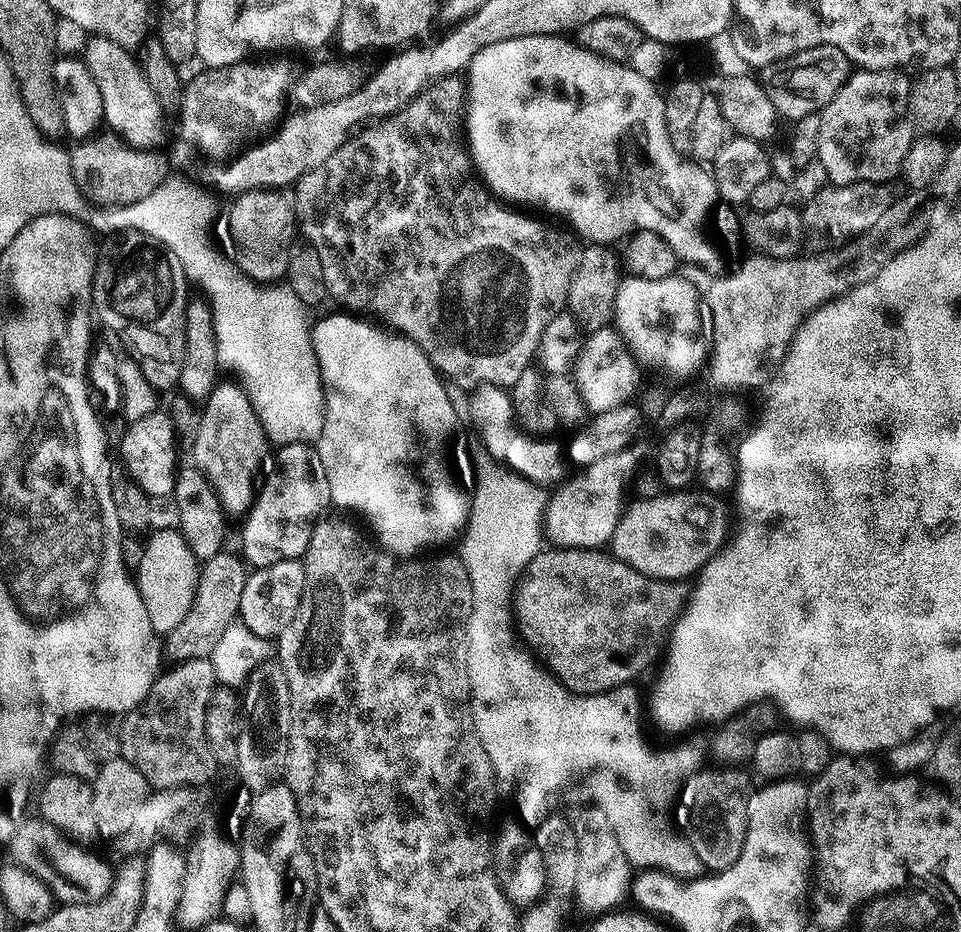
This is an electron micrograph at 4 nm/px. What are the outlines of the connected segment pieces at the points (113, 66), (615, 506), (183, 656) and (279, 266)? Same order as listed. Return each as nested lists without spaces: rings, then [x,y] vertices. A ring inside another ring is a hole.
[[[96,34],[93,40],[91,37],[85,43],[82,53],[84,65],[90,70],[90,78],[94,78],[98,91],[102,93],[102,110],[107,131],[113,136],[119,136],[129,148],[154,152],[163,149],[166,117],[144,76],[143,67],[132,56],[129,49],[118,46],[118,42],[110,42],[110,38],[103,34]]]
[[[586,478],[573,486],[569,480],[555,489],[556,493],[549,495],[546,500],[546,507],[542,517],[542,532],[549,545],[556,548],[590,548],[600,550],[611,541],[616,524],[620,521],[622,503],[620,499],[626,496],[626,488],[618,488],[618,484],[604,486],[594,482],[594,486],[586,486]]]
[[[222,550],[201,565],[195,598],[189,612],[177,628],[165,637],[162,652],[167,663],[170,661],[170,664],[181,664],[188,660],[211,657],[222,634],[232,623],[235,623],[248,572],[245,563],[239,557],[236,559],[234,555],[227,552]]]
[[[289,187],[245,190],[243,193],[239,193],[235,200],[230,212],[228,228],[234,250],[232,259],[248,277],[257,283],[273,283],[283,279],[288,271],[288,250],[296,238],[294,237],[294,234],[296,235],[294,229],[296,222],[295,191]],[[252,224],[264,224],[264,228],[260,228],[260,232],[256,232],[256,228],[252,228]]]

